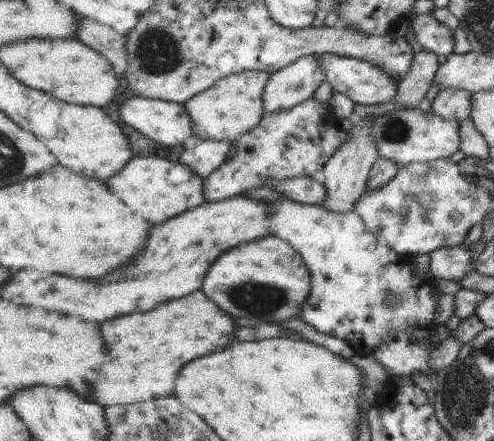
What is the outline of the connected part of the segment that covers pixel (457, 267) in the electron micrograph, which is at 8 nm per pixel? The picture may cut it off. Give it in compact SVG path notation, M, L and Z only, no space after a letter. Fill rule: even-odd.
M462 245L441 247L431 250L427 270L438 279L460 281L466 274L474 271L474 260L470 249Z

